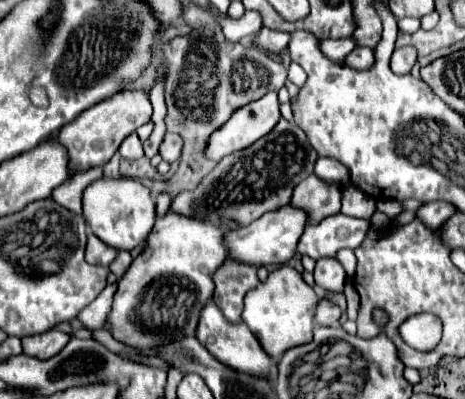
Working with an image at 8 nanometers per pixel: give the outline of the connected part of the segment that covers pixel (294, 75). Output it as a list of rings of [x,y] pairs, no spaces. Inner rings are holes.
[[[290,63],[290,69],[288,69],[288,79],[294,83],[294,85],[298,85],[298,87],[302,87],[304,83],[306,83],[306,73],[296,65],[296,63]]]

